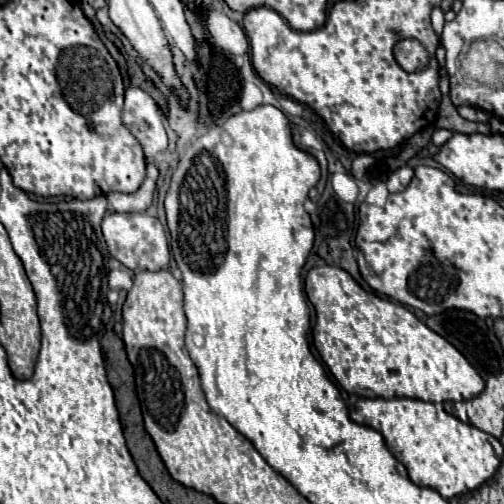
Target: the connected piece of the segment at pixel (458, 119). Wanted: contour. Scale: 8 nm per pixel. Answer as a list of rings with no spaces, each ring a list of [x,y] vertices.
[[[444,68],[440,70],[440,90],[442,90],[442,102],[440,102],[440,116],[436,122],[438,128],[446,128],[450,132],[462,132],[462,134],[476,134],[476,132],[490,134],[490,128],[486,124],[468,122],[456,112],[456,106],[450,102],[450,96],[448,96],[448,76]]]

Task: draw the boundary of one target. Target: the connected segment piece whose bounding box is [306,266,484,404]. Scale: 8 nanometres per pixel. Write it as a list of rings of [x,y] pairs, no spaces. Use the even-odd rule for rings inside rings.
[[[334,266],[312,268],[306,276],[306,296],[316,310],[314,346],[346,392],[366,398],[418,398],[432,404],[446,400],[470,400],[482,392],[484,380],[448,340],[432,332],[400,302],[390,302],[388,298],[366,292],[346,270]]]

